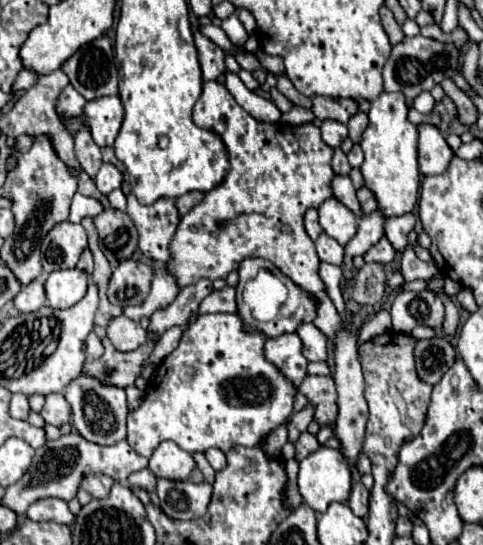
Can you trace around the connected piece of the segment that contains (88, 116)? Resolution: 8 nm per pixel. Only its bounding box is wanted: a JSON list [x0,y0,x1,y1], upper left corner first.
[84,95,124,145]

